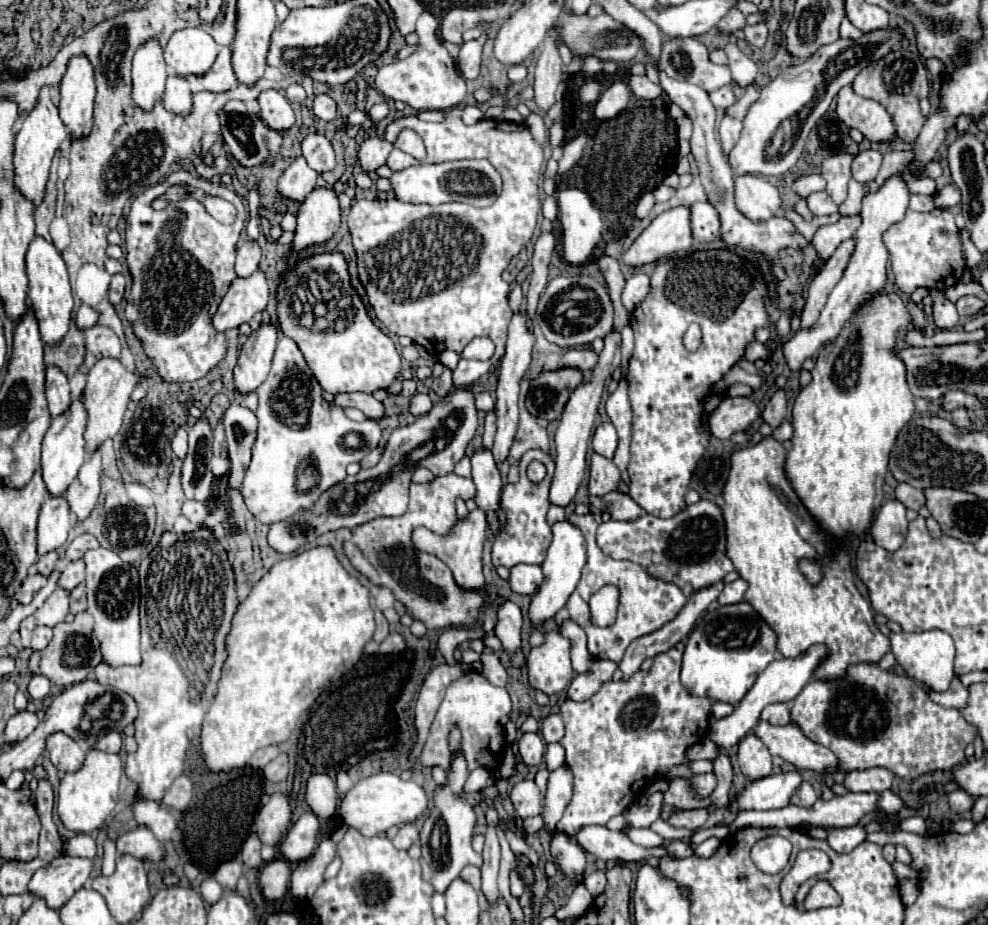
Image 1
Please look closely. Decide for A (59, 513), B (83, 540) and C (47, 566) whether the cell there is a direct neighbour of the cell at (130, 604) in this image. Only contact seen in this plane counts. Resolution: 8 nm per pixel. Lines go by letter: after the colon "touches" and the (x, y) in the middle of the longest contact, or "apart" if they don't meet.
A: apart
B: touches (89, 549)
C: apart

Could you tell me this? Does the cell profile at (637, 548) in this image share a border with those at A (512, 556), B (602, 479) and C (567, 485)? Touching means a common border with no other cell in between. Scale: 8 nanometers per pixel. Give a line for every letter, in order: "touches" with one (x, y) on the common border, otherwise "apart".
A: apart
B: apart
C: apart

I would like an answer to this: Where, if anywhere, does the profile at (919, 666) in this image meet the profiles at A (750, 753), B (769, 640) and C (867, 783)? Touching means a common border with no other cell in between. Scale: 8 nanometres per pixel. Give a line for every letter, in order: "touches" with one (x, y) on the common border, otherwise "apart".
A: apart
B: apart
C: apart

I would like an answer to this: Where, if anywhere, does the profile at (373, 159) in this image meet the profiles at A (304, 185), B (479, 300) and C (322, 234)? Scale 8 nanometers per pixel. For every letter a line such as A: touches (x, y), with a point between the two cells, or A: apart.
A: apart
B: touches (387, 140)
C: apart

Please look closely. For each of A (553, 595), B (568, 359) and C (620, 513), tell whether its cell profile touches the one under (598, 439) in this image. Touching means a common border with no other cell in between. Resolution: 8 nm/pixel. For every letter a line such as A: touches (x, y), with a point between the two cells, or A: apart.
A: apart
B: apart
C: apart

